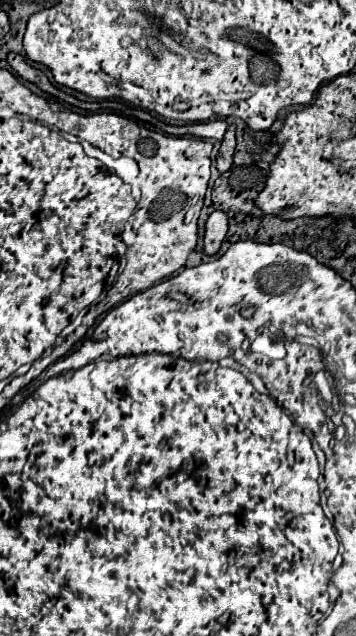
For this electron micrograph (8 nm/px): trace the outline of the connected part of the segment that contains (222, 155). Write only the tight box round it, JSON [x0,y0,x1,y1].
[216,125,236,173]

